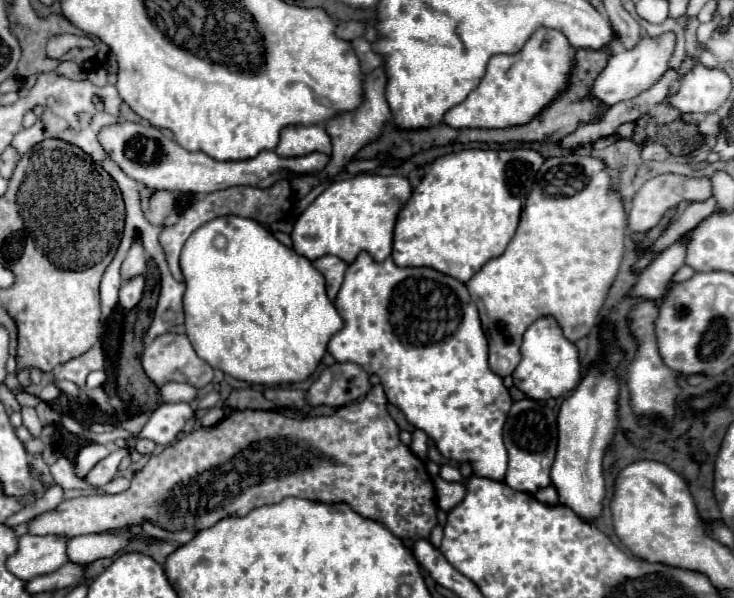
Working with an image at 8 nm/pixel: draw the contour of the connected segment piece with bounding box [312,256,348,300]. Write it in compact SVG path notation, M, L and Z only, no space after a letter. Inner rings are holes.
M322 256L318 260L312 262L316 270L320 270L326 278L326 286L328 286L328 298L336 300L340 286L344 282L344 272L348 268L348 264L336 256Z

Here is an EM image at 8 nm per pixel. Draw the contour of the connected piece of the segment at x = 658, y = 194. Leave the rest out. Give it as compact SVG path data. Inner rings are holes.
M660 174L656 178L650 178L634 196L632 210L628 216L628 226L632 232L648 232L654 228L660 218L680 202L704 202L712 196L712 184L706 176L680 176L680 174Z

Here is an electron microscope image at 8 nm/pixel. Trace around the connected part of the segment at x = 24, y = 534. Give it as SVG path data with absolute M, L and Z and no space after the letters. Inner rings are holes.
M29 520L23 525L15 528L16 536L18 536L18 552L8 558L8 570L12 570L12 574L16 574L22 580L32 580L36 576L44 576L44 574L52 574L54 570L58 570L58 566L64 566L64 562L68 562L68 536L34 536L27 532L26 526L31 522Z

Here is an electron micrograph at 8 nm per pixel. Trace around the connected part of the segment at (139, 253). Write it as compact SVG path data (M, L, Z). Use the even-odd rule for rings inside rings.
M136 238L126 260L124 260L124 264L122 264L122 278L128 280L136 274L144 274L144 270L146 270L146 252L144 252L142 240Z

